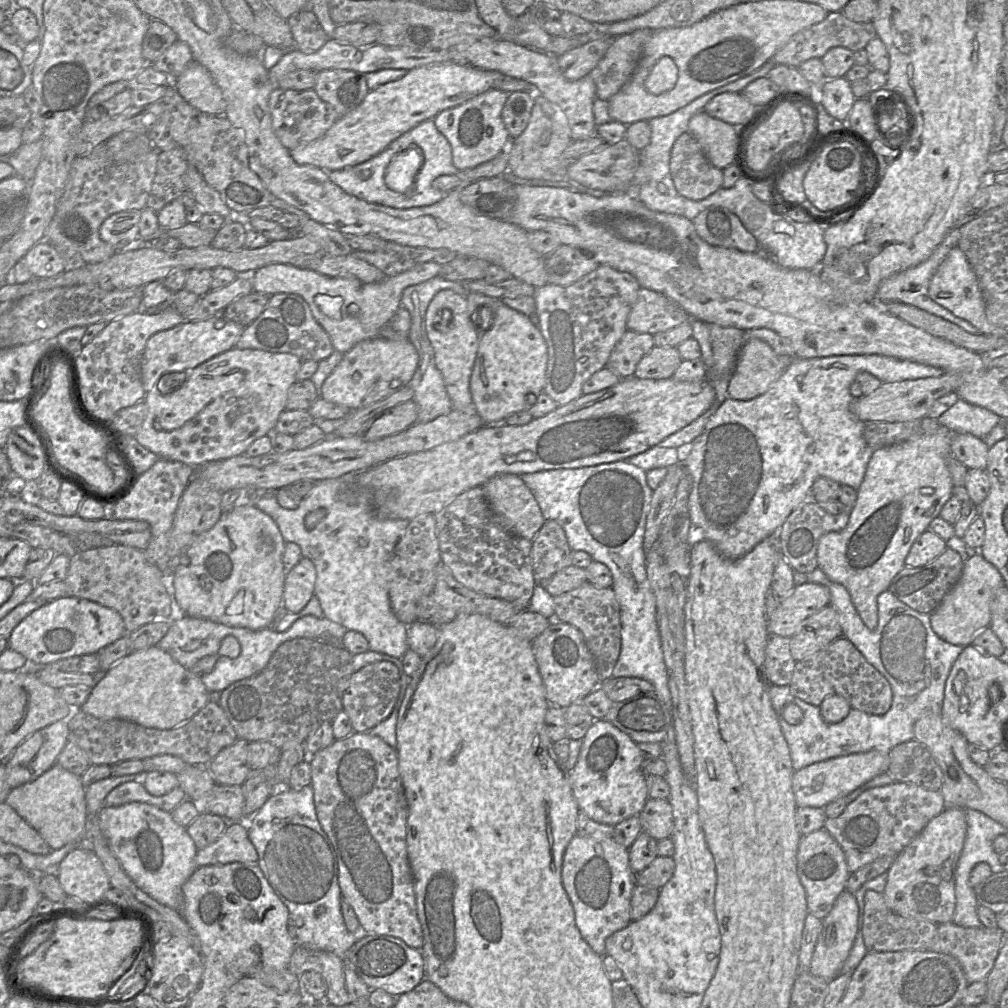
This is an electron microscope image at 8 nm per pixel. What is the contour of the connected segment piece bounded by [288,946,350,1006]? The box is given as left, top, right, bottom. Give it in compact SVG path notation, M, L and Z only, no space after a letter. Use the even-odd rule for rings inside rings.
M296 946L288 964L288 970L296 976L306 971L316 971L326 983L326 1001L334 1006L350 1003L345 985L342 958L322 950Z

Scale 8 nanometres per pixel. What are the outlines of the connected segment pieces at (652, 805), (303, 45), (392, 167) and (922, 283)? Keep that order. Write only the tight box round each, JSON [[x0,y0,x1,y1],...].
[[638,797,674,840],[287,8,329,54],[385,148,423,192],[876,228,981,334]]

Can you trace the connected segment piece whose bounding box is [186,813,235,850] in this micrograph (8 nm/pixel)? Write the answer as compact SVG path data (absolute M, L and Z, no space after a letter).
M202 813L186 827L186 830L197 850L200 850L215 842L231 822L235 821L228 821L210 813Z

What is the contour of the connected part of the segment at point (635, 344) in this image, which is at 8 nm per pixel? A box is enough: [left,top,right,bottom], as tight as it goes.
[606,330,653,379]

